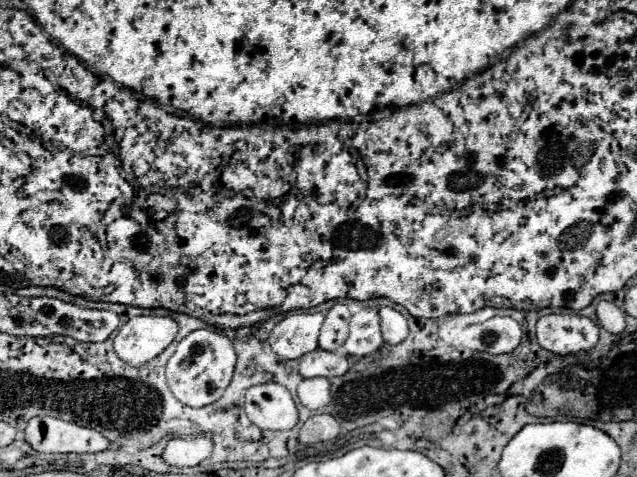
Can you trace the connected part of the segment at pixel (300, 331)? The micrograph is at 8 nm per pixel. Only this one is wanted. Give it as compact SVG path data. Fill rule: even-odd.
M301 312L283 318L269 334L273 352L283 360L295 360L315 350L321 324L321 312Z

